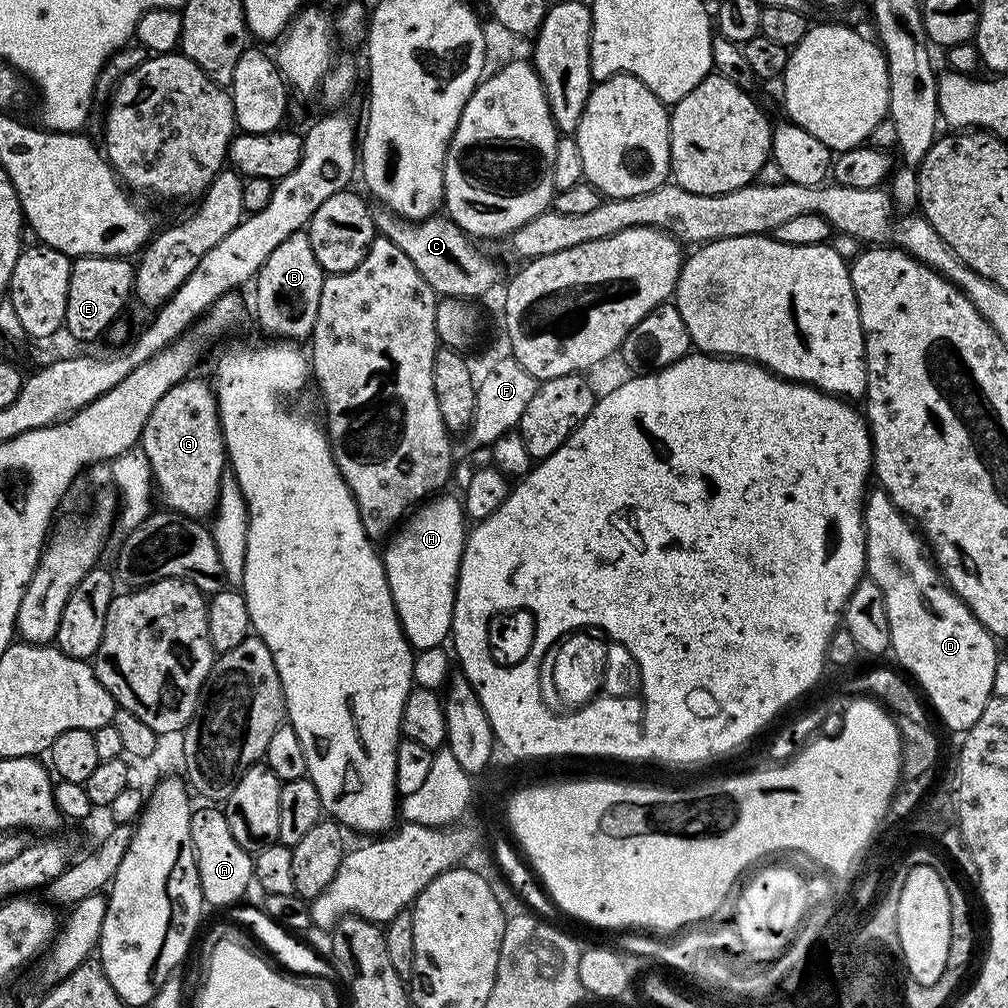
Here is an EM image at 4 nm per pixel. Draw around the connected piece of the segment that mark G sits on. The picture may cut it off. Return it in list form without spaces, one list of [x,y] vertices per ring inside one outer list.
[[[189,378],[178,382],[162,398],[158,406],[150,410],[139,445],[144,448],[149,459],[149,473],[154,481],[155,491],[165,509],[178,512],[182,516],[193,518],[211,517],[216,511],[220,496],[220,485],[226,475],[226,449],[224,431],[220,428],[220,407],[216,404],[216,394],[211,383]]]

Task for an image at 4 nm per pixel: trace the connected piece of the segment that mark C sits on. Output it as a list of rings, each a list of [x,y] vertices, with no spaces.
[[[380,210],[375,213],[374,219],[377,233],[394,242],[394,246],[398,246],[398,250],[402,250],[402,254],[414,262],[414,270],[426,278],[437,297],[477,298],[486,295],[500,280],[499,266],[490,257],[472,248],[468,233],[447,215],[437,214],[429,216],[427,220],[413,222],[393,212]]]

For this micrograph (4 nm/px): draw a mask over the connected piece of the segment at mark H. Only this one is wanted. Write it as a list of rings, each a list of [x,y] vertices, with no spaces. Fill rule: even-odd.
[[[444,495],[421,503],[387,541],[388,549],[382,552],[384,573],[404,637],[416,650],[441,647],[452,631],[456,577],[460,574],[466,539],[466,517],[463,503],[457,497]]]

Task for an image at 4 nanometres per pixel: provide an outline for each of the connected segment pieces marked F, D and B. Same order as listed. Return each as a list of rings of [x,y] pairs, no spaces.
[[[510,354],[496,361],[479,379],[476,387],[474,418],[467,431],[464,446],[468,450],[491,447],[502,434],[513,431],[520,423],[523,410],[534,398],[539,381],[521,366]]]
[[[883,490],[869,491],[864,501],[864,563],[867,575],[878,586],[878,590],[882,590],[882,598],[886,598],[891,655],[896,655],[895,663],[915,681],[931,711],[933,708],[940,715],[941,722],[950,731],[963,734],[970,726],[974,726],[974,722],[978,722],[982,710],[986,710],[986,702],[993,696],[998,640],[989,634],[982,622],[978,622],[978,618],[974,618],[974,614],[958,599],[956,593],[942,582],[940,569],[930,559],[925,548],[925,541],[913,521],[899,512],[892,499]]]
[[[307,231],[290,234],[286,242],[278,242],[270,258],[262,262],[256,271],[256,320],[265,332],[265,337],[280,342],[307,341],[318,318],[318,301],[322,298],[322,286],[326,273],[324,267],[314,258],[314,250],[308,241]]]

